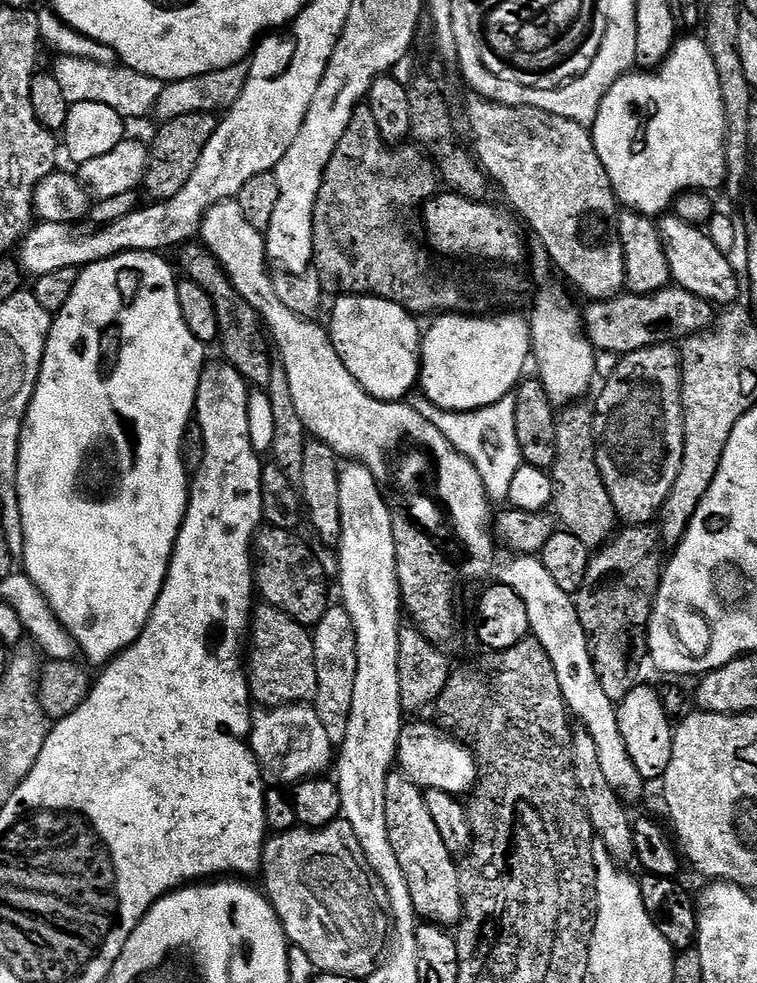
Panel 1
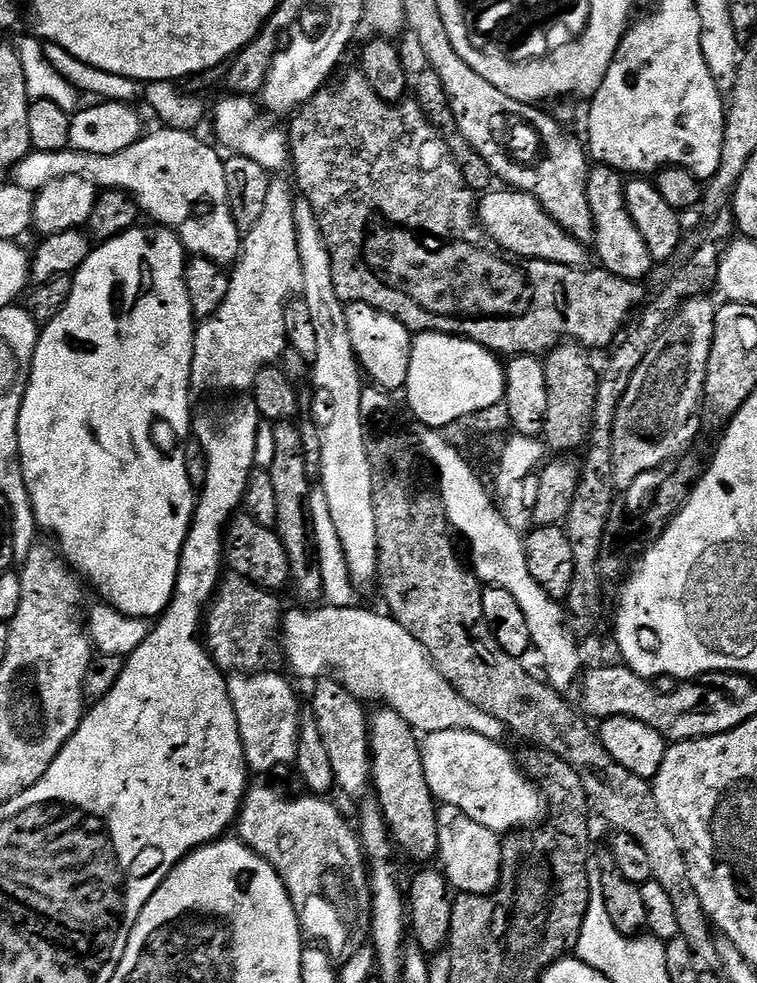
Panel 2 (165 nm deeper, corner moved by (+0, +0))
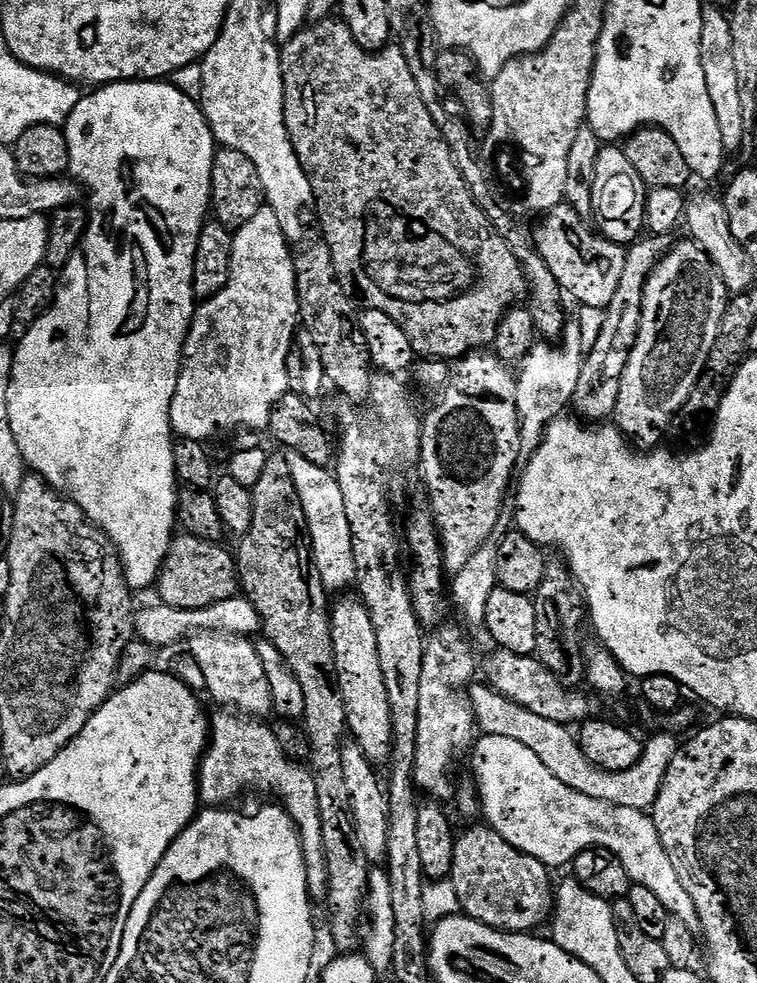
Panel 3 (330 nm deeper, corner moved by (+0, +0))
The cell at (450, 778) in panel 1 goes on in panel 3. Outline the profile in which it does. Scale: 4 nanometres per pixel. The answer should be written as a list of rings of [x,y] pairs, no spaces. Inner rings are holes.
[[[481,735],[480,741],[472,748],[472,776],[480,812],[485,816],[487,827],[502,834],[510,846],[522,850],[530,858],[542,862],[549,870],[556,870],[571,865],[577,854],[587,848],[605,848],[610,850],[626,866],[626,874],[633,885],[641,884],[662,902],[669,917],[681,920],[690,931],[701,931],[698,910],[694,910],[694,898],[690,898],[686,886],[678,879],[674,870],[674,862],[670,862],[670,854],[666,854],[666,846],[662,846],[662,838],[658,838],[658,830],[654,826],[651,815],[647,811],[630,810],[626,806],[614,806],[610,802],[598,802],[598,798],[586,798],[586,794],[578,794],[578,790],[570,790],[563,782],[558,782],[546,766],[522,742],[514,742],[514,738]]]

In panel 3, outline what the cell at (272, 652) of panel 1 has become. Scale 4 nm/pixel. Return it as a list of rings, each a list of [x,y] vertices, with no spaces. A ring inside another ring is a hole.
[[[177,535],[172,541],[171,550],[168,551],[168,559],[160,570],[159,599],[175,608],[194,610],[214,606],[237,595],[236,558],[231,551],[228,553],[224,546],[215,540],[203,540],[201,536]]]

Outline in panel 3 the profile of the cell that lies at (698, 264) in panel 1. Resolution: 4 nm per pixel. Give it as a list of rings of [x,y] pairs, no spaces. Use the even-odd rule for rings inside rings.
[[[601,147],[598,154],[598,170],[590,173],[590,179],[592,181],[592,214],[600,235],[615,244],[625,246],[635,244],[641,239],[646,228],[645,216],[649,189],[645,188],[642,178],[638,178],[638,170],[630,166],[630,158],[626,158],[623,147]]]

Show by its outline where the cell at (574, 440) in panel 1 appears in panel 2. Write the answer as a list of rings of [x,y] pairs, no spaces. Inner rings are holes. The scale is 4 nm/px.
[[[564,342],[547,353],[544,360],[546,370],[546,394],[548,405],[546,406],[546,422],[542,439],[549,449],[552,448],[556,454],[572,454],[575,448],[583,449],[588,443],[588,434],[592,430],[592,416],[596,413],[596,395],[598,394],[598,368],[592,365],[592,360],[581,345],[575,342]]]

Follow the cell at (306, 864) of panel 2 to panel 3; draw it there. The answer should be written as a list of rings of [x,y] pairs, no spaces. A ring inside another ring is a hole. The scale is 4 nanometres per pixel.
[[[220,710],[210,720],[210,739],[207,749],[200,762],[198,783],[200,785],[201,801],[208,808],[228,806],[235,796],[243,794],[247,788],[261,788],[264,792],[273,792],[285,812],[296,824],[296,830],[300,834],[300,845],[304,851],[304,865],[308,871],[308,891],[313,897],[323,897],[328,891],[327,854],[323,848],[322,814],[319,813],[317,787],[311,771],[302,763],[295,764],[284,753],[280,740],[265,725],[266,722],[251,718],[230,710]]]

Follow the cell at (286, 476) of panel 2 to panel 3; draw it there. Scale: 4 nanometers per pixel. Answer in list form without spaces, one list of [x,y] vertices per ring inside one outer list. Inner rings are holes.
[[[284,454],[268,456],[262,476],[251,490],[254,522],[248,535],[239,541],[240,552],[235,553],[238,584],[242,595],[252,603],[254,610],[258,610],[263,635],[286,658],[302,686],[305,698],[302,726],[310,744],[308,766],[317,787],[323,848],[327,854],[326,901],[330,904],[330,932],[336,950],[350,954],[361,945],[364,936],[372,863],[359,839],[343,773],[342,752],[348,726],[331,640],[330,593],[324,588],[314,563],[306,513]]]

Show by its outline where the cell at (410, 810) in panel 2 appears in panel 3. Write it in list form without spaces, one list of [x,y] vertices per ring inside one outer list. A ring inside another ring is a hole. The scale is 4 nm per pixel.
[[[357,597],[344,598],[331,607],[331,640],[334,642],[338,684],[343,694],[348,732],[373,766],[387,765],[392,758],[393,719],[378,655],[378,638],[369,612]]]

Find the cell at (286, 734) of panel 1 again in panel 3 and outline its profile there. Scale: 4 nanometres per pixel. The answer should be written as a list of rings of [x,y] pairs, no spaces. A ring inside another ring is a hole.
[[[200,632],[189,640],[188,653],[200,664],[206,679],[207,695],[210,694],[221,707],[234,707],[239,713],[252,718],[266,718],[273,713],[264,664],[249,639],[219,632]]]

